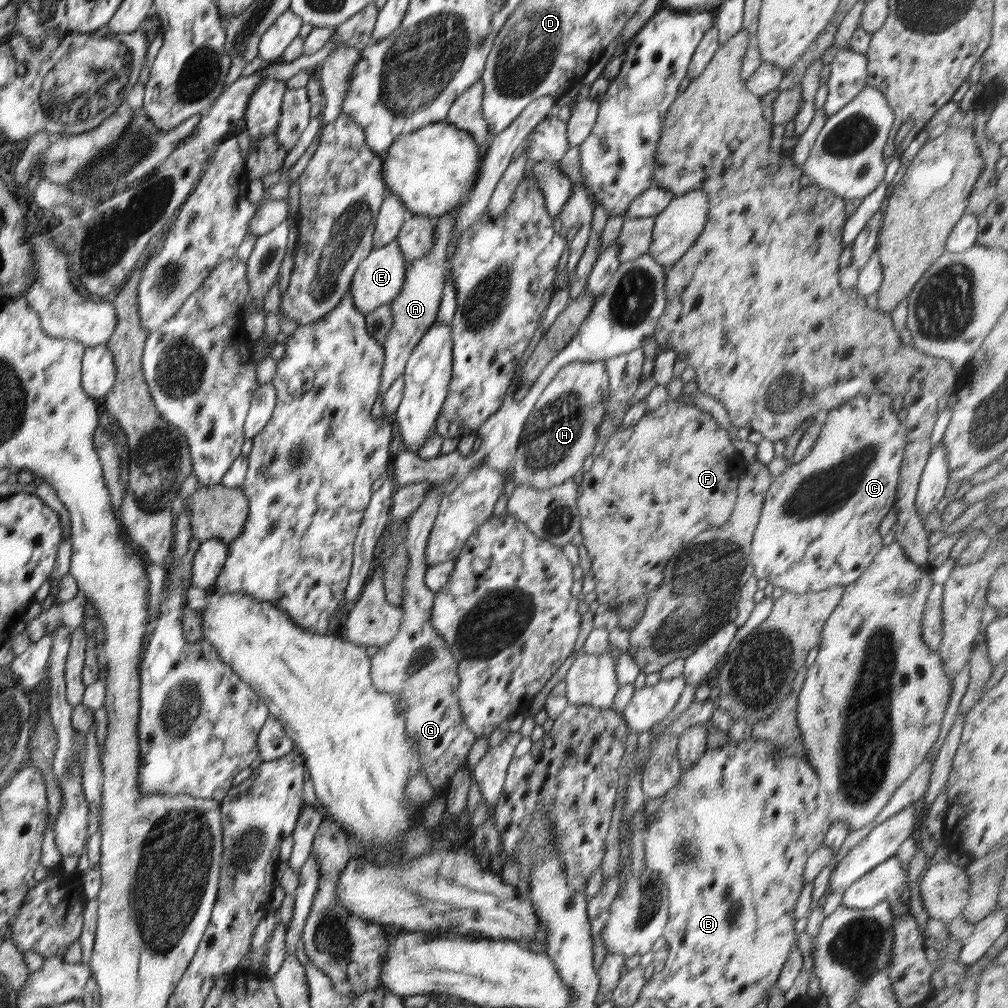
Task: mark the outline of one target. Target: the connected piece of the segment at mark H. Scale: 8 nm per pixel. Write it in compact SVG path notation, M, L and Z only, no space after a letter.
M572 361L553 376L526 420L515 452L513 477L518 485L545 489L576 478L597 443L597 428L609 405L610 382L604 361Z

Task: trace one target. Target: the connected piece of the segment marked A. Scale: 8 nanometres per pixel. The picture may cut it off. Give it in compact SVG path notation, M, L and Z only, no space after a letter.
M459 207L442 216L437 216L433 232L434 246L424 256L413 260L407 265L401 291L391 302L393 325L390 328L389 335L386 336L382 344L384 349L384 364L380 377L380 395L386 393L398 377L403 376L409 356L436 320L445 283L445 264L447 261L448 245L452 241Z

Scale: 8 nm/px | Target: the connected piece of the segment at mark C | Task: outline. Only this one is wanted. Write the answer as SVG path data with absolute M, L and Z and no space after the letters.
M863 393L855 398L846 401L842 406L828 411L827 419L823 424L818 440L814 443L812 450L796 464L791 463L778 476L773 477L772 484L765 494L765 501L761 515L751 542L750 560L752 574L756 578L767 580L773 587L780 587L784 591L794 593L816 593L828 588L843 585L845 588L858 580L859 576L866 570L866 567L874 560L878 551L884 546L882 536L878 532L882 518L896 502L896 489L900 478L900 465L902 464L905 451L907 433L906 425L900 425L897 414L891 409L892 397L886 393Z

